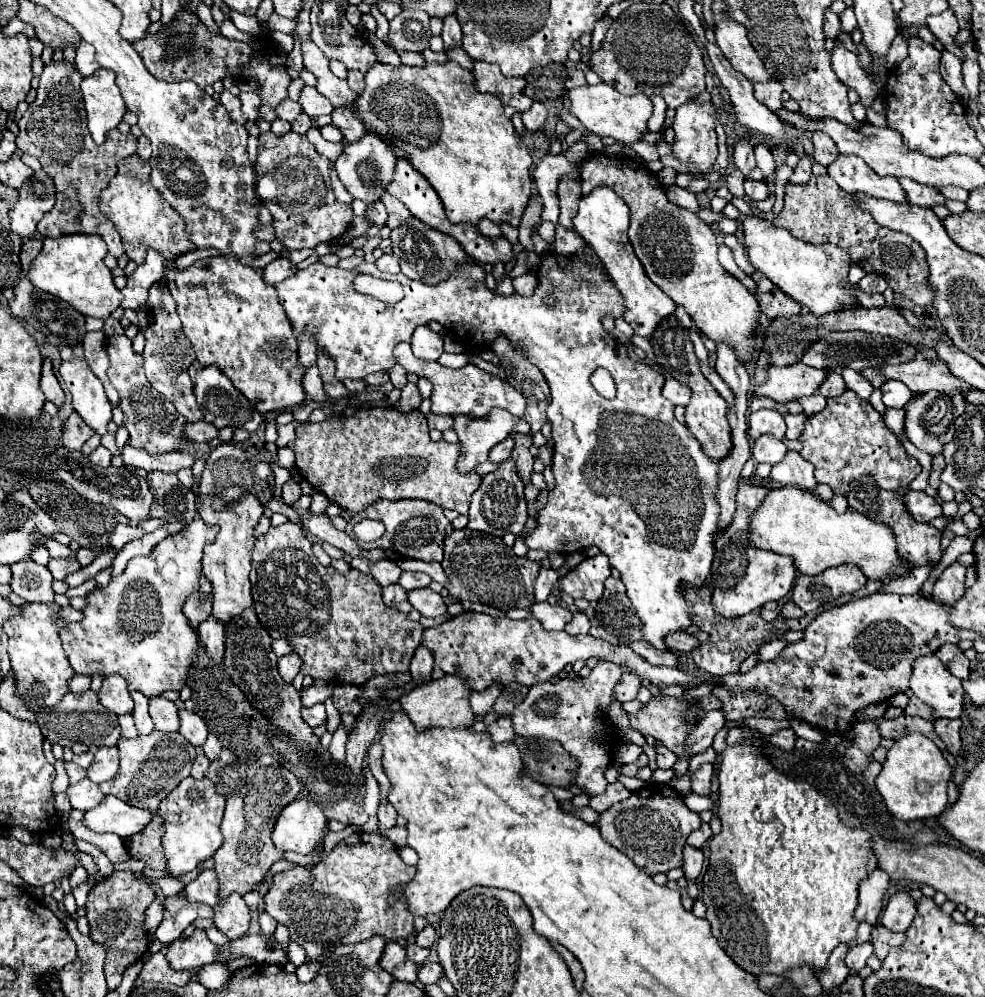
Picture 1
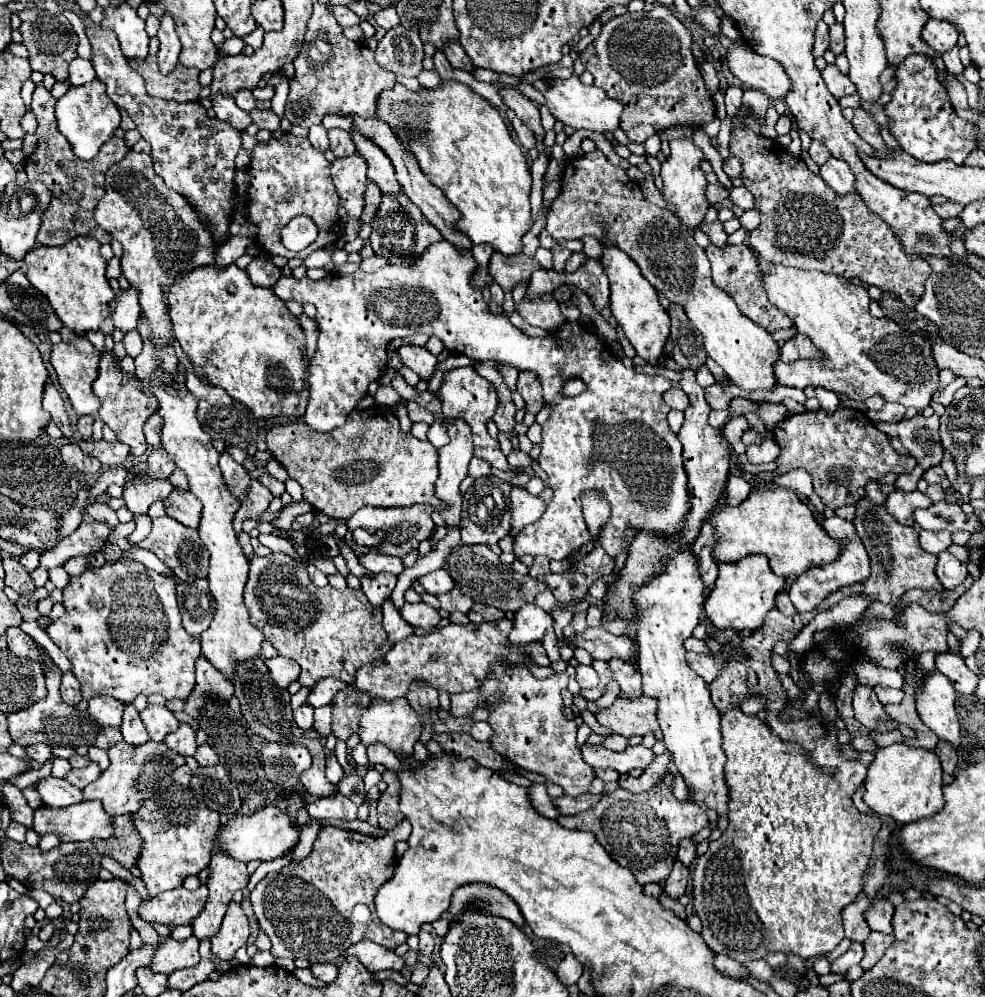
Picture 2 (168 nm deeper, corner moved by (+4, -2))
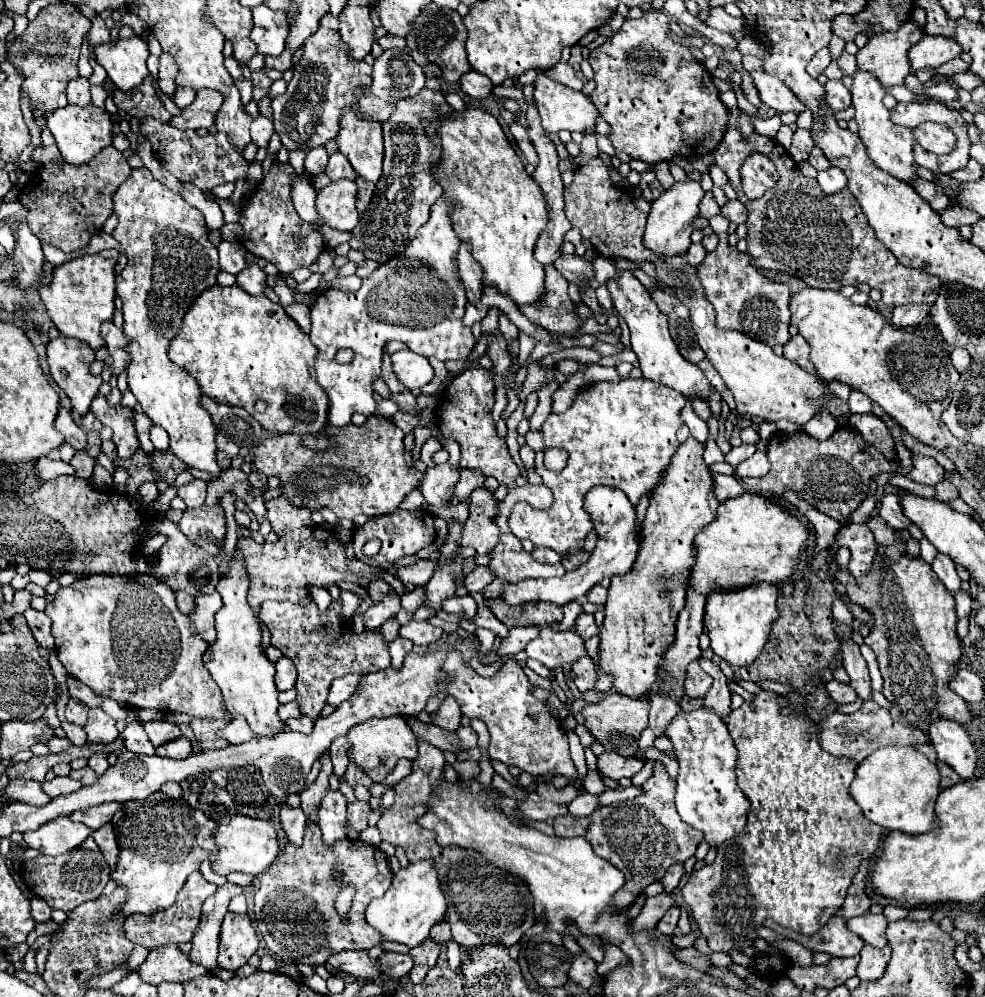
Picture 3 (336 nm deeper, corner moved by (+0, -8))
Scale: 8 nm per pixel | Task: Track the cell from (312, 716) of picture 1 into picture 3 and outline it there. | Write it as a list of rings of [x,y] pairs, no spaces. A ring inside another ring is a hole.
[[[296,717],[296,719],[288,719],[286,721],[288,729],[290,731],[300,731],[300,733],[312,733],[312,727],[314,727],[314,721],[310,717]]]

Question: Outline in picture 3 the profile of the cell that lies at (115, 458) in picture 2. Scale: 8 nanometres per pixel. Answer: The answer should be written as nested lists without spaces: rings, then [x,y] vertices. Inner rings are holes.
[[[78,451],[78,453],[72,457],[70,465],[74,467],[76,477],[90,479],[90,475],[92,475],[92,459],[90,459],[90,457],[88,457],[84,451]]]

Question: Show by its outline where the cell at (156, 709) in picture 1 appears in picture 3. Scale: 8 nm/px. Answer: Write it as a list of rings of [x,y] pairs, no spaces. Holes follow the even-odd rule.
[[[150,721],[144,725],[144,731],[146,731],[146,735],[154,747],[164,745],[168,741],[176,741],[182,737],[178,725],[168,723],[168,721]]]

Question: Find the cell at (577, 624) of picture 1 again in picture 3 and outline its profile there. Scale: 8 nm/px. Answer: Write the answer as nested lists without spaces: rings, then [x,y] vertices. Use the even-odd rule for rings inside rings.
[[[582,613],[582,615],[576,619],[574,631],[576,631],[582,639],[590,639],[590,637],[598,635],[598,627],[596,627],[596,623],[594,623],[594,615]]]

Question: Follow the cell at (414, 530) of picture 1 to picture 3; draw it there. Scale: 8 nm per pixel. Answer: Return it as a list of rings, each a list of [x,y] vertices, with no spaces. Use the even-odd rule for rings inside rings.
[[[394,511],[390,515],[374,517],[374,519],[366,521],[362,527],[354,529],[354,553],[356,553],[356,559],[364,561],[366,565],[388,569],[398,559],[414,555],[416,551],[428,547],[434,541],[434,535],[436,535],[434,533],[434,519],[432,519],[430,513],[424,513],[424,511]],[[370,539],[380,539],[382,541],[382,547],[374,557],[366,557],[362,553],[364,543],[370,541]]]

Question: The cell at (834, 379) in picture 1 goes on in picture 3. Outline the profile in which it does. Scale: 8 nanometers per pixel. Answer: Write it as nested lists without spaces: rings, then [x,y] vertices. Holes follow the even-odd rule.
[[[820,413],[820,417],[814,417],[812,421],[808,421],[801,427],[802,431],[818,441],[826,441],[836,429],[838,423],[832,417],[828,417],[828,413]]]

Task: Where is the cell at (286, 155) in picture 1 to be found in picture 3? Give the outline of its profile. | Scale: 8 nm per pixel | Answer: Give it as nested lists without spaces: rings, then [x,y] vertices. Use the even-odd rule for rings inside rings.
[[[272,165],[264,181],[260,183],[260,189],[256,189],[246,201],[238,221],[244,229],[242,245],[246,247],[246,251],[270,261],[284,275],[292,273],[298,267],[310,267],[326,247],[324,239],[312,231],[312,225],[304,223],[294,211],[290,197],[292,177],[296,177],[296,171],[290,165]]]

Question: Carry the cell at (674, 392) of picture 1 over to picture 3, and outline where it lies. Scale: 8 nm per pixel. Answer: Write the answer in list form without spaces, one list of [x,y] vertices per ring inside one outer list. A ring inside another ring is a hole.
[[[686,405],[686,407],[682,409],[682,417],[684,417],[684,423],[686,423],[688,429],[690,429],[690,435],[692,435],[698,443],[706,445],[706,441],[708,441],[706,421],[702,421],[702,419],[694,413],[694,409],[692,409],[690,405]]]

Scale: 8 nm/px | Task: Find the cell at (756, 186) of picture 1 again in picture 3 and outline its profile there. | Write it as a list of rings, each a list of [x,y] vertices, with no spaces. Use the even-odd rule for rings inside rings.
[[[736,199],[736,201],[728,201],[724,207],[722,207],[722,215],[730,221],[730,223],[736,223],[736,225],[742,225],[748,217],[748,211],[744,209],[744,205]]]

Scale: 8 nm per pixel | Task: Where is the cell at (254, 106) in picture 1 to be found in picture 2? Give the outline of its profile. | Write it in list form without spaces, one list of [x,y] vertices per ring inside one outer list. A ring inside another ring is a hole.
[[[252,109],[248,111],[248,115],[252,117],[252,123],[258,125],[260,129],[270,129],[270,131],[280,129],[280,117],[272,109]]]

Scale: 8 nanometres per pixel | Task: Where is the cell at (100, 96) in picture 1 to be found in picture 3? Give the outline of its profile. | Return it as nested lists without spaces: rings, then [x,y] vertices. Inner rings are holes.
[[[66,105],[62,109],[56,109],[52,115],[46,117],[46,127],[56,139],[56,147],[60,149],[60,155],[66,163],[82,165],[90,161],[100,149],[108,147],[112,143],[112,123],[108,111],[88,105],[88,107],[76,107]]]

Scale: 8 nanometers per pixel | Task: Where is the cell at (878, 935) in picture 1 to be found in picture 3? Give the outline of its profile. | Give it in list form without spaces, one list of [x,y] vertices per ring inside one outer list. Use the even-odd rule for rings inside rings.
[[[864,945],[860,951],[860,963],[856,969],[856,975],[860,981],[872,981],[884,975],[884,969],[890,961],[890,947],[872,949],[870,945]]]

